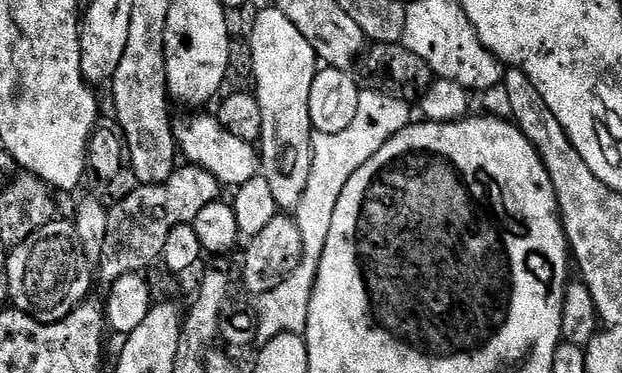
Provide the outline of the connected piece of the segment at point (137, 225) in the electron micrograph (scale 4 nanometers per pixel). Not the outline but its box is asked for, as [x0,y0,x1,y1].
[105,164,221,272]

